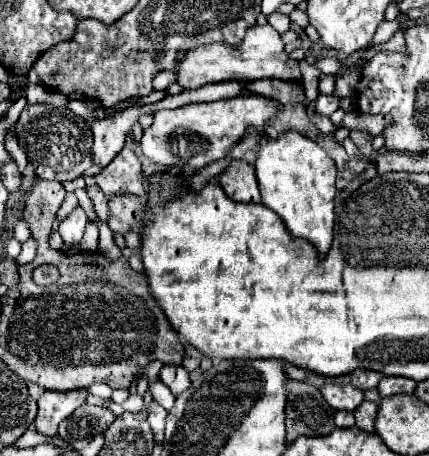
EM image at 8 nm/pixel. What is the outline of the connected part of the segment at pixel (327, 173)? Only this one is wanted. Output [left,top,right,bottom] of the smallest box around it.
[254,129,336,255]

